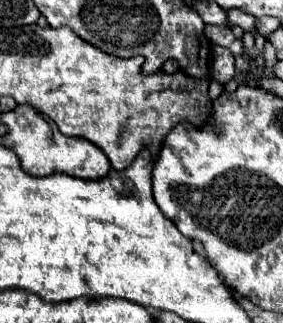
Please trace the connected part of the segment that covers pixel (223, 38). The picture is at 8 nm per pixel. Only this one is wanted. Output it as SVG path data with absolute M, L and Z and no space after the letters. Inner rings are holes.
M207 25L207 27L205 27L205 35L207 35L207 39L209 39L211 43L231 49L233 55L241 55L241 53L245 53L245 49L243 49L243 41L237 39L237 37L233 35L233 31L227 29L227 27L221 27L221 25Z

